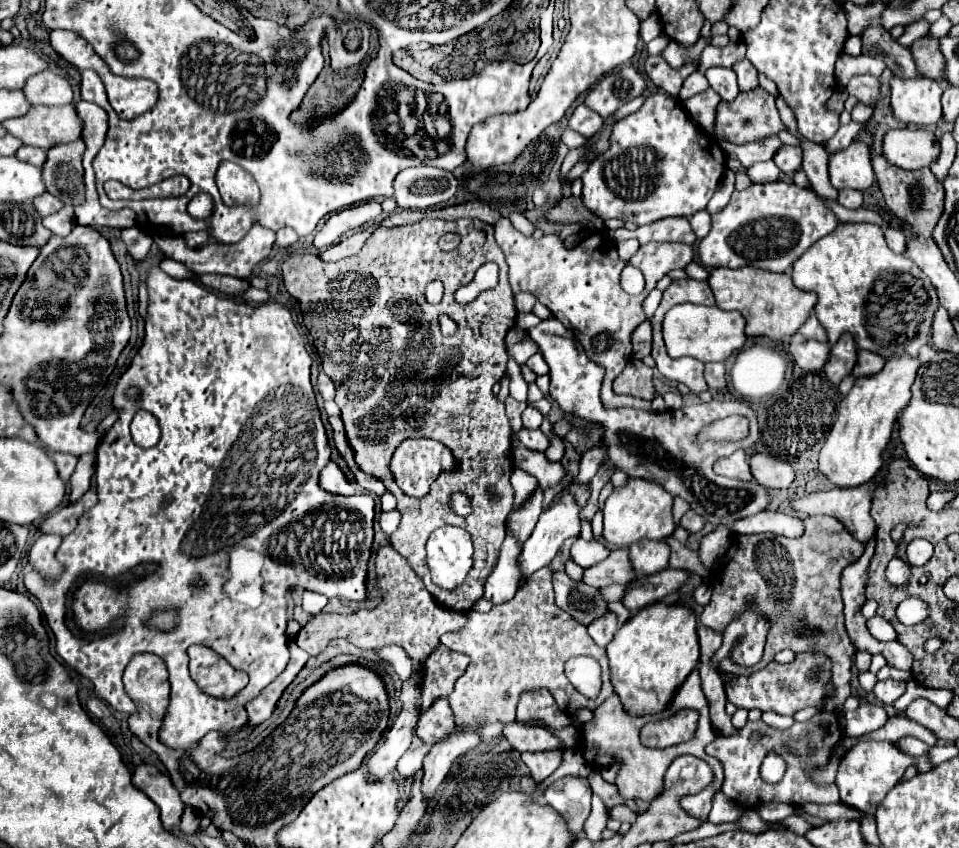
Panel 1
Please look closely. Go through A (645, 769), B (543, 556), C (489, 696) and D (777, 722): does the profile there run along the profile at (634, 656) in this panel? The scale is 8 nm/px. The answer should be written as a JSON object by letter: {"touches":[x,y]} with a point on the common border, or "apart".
{"A":{"touches":[654,713]},"B":"apart","C":{"touches":[609,670]},"D":"apart"}

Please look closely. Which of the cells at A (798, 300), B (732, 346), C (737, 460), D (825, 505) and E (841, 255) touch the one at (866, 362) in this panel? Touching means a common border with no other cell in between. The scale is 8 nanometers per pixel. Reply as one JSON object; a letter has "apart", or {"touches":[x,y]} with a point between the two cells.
{"A":"apart","B":"apart","C":"apart","D":"apart","E":{"touches":[873,352]}}

